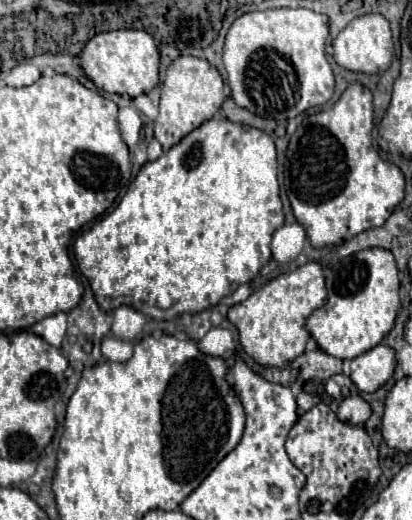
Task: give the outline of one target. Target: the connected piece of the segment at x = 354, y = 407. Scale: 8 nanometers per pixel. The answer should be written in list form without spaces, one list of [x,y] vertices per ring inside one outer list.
[[[348,395],[340,401],[336,415],[350,425],[364,425],[370,413],[372,413],[370,405],[360,395]]]

